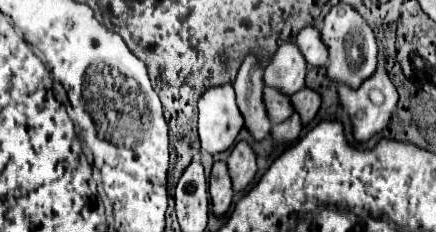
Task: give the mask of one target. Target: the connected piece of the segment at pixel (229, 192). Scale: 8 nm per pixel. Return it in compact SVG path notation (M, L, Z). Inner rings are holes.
M224 160L214 162L214 168L210 172L208 192L210 192L212 204L214 204L214 214L222 216L230 208L230 202L232 202L232 196L234 196L232 180L230 180L230 174L228 174L228 168L226 168Z

